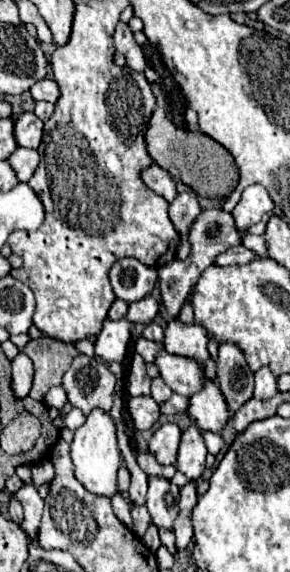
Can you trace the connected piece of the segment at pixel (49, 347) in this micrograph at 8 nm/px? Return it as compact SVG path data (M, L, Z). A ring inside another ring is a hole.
M47 335L39 339L31 339L21 349L35 365L35 379L31 387L31 397L37 401L43 401L45 393L53 385L61 385L63 373L69 369L73 357L79 355L75 345L61 343L57 339L51 339Z

